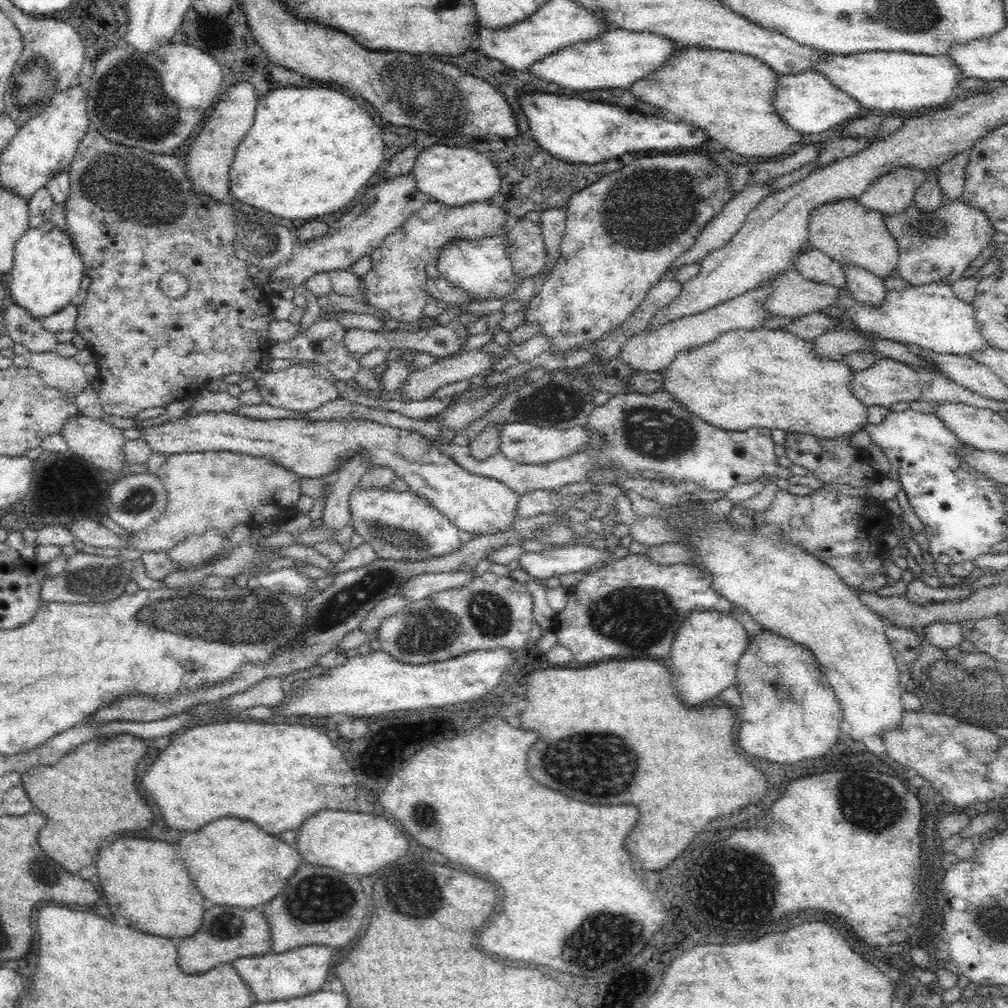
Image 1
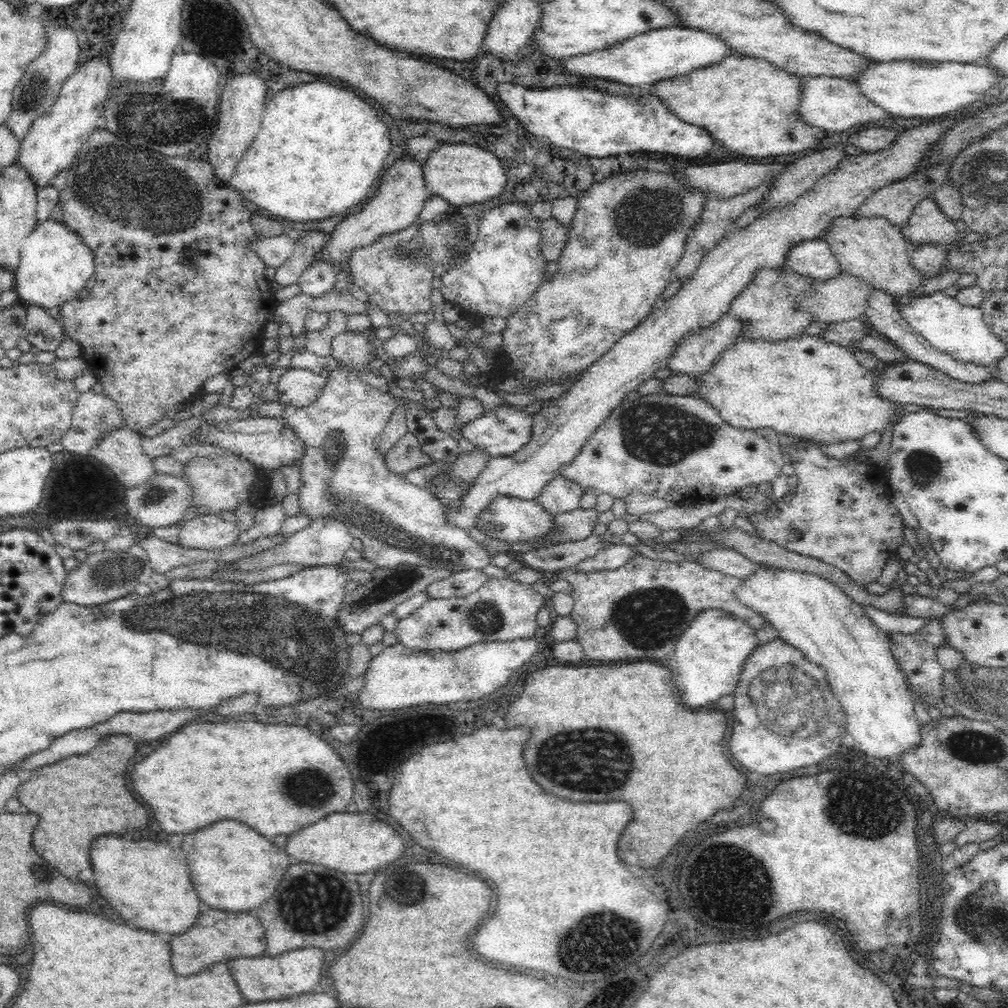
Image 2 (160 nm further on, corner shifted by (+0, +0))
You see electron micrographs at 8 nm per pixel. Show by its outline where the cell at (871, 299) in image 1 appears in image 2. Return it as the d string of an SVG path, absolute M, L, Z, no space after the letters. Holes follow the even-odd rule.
M873 289L868 297L868 314L866 314L866 316L868 316L870 324L872 324L878 332L881 332L882 336L890 338L896 346L905 350L905 352L909 354L909 358L927 364L956 380L961 380L962 382L980 384L980 382L984 382L984 380L993 380L992 369L990 367L956 361L956 359L948 356L948 354L941 353L934 349L921 334L914 331L914 329L904 321L904 318L899 314L899 310L897 310L896 304L897 300L894 297L890 297L890 295L884 293L884 291Z

